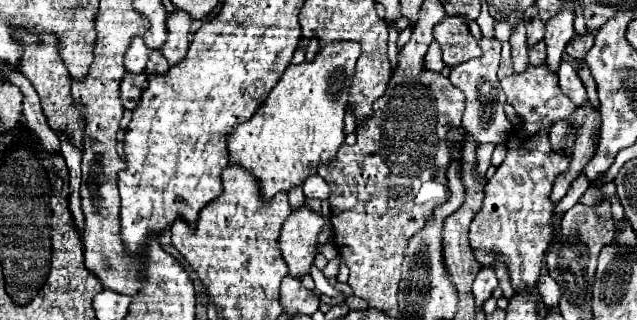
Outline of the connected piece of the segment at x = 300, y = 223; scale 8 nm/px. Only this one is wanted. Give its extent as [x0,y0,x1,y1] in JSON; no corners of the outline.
[280,204,330,278]

